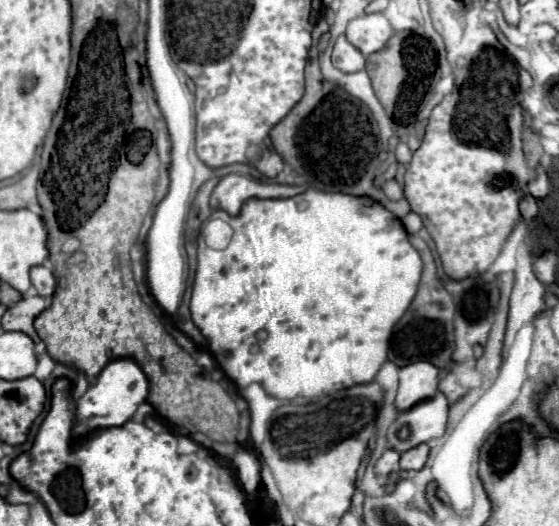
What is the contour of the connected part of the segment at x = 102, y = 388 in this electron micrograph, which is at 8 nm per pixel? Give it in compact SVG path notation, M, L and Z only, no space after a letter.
M132 357L114 359L100 371L90 389L76 401L74 431L78 435L84 435L84 431L92 431L92 427L124 425L136 413L136 407L142 401L146 401L146 397L148 397L148 379L144 371L138 367L138 363Z

